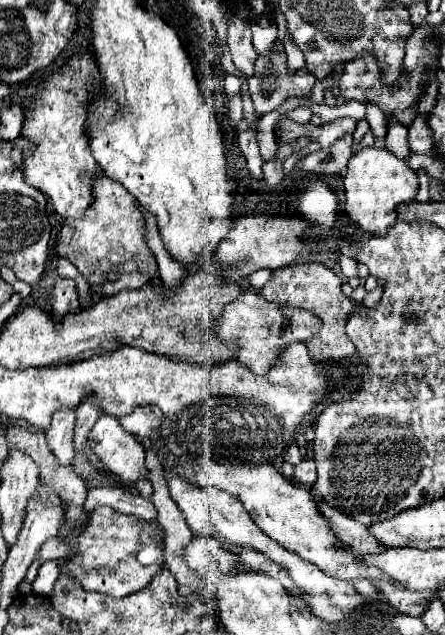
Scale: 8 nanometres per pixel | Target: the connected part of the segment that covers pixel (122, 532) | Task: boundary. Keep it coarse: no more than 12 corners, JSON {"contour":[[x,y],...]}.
{"contour":[[97,507],[61,563],[87,591],[125,597],[163,565],[141,565],[141,521]]}

